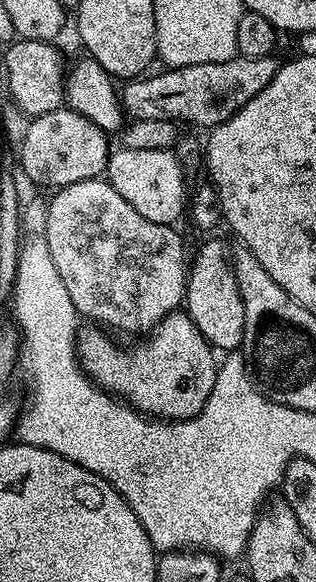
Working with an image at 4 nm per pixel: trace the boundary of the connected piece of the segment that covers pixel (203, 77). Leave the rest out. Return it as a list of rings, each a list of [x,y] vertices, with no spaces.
[[[274,55],[240,56],[225,62],[209,62],[184,68],[167,68],[156,76],[144,75],[142,78],[128,80],[122,85],[121,99],[123,111],[135,120],[167,119],[174,122],[185,120],[189,126],[200,124],[206,130],[214,130],[219,124],[225,124],[237,110],[245,106],[277,74],[280,61]]]

